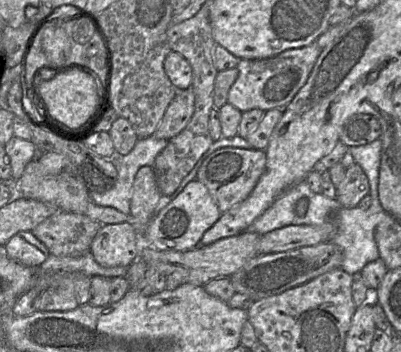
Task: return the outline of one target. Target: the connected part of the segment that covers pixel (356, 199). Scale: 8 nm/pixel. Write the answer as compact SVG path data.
M354 163L346 169L343 181L336 188L336 200L345 208L357 207L369 194L369 181L362 168Z

